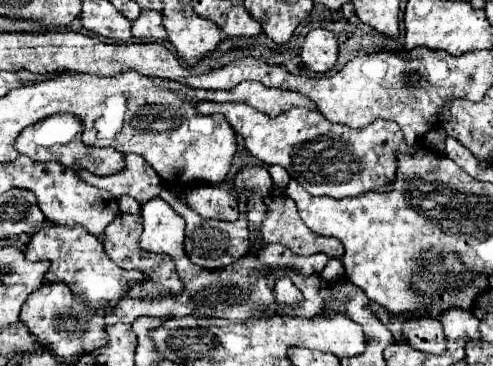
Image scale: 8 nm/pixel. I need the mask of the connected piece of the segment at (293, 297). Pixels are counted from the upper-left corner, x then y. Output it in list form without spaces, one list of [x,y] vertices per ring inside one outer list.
[[[278,280],[274,292],[278,304],[300,304],[300,290],[290,280]]]

